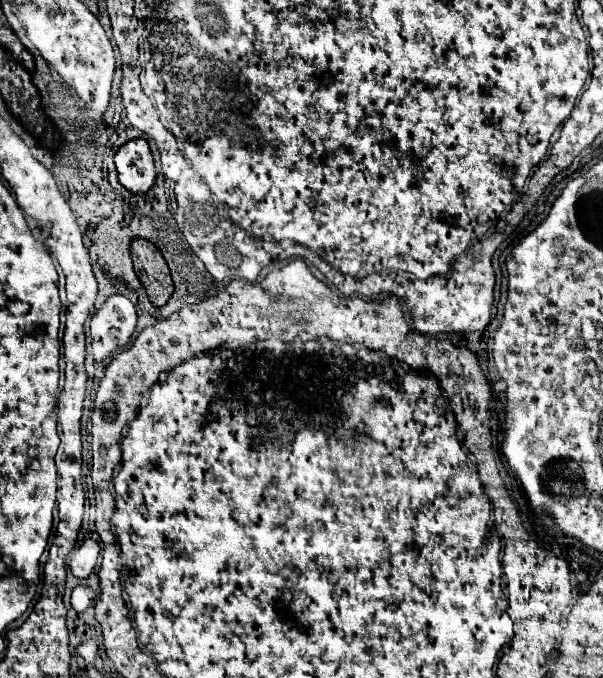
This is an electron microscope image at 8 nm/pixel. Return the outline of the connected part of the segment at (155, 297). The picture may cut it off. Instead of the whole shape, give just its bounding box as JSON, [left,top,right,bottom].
[130,238,174,306]

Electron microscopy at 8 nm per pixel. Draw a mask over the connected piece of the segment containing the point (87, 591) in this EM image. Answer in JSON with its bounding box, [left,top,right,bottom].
[70,586,98,612]

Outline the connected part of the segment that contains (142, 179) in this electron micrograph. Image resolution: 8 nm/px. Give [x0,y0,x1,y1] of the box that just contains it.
[116,140,156,194]

